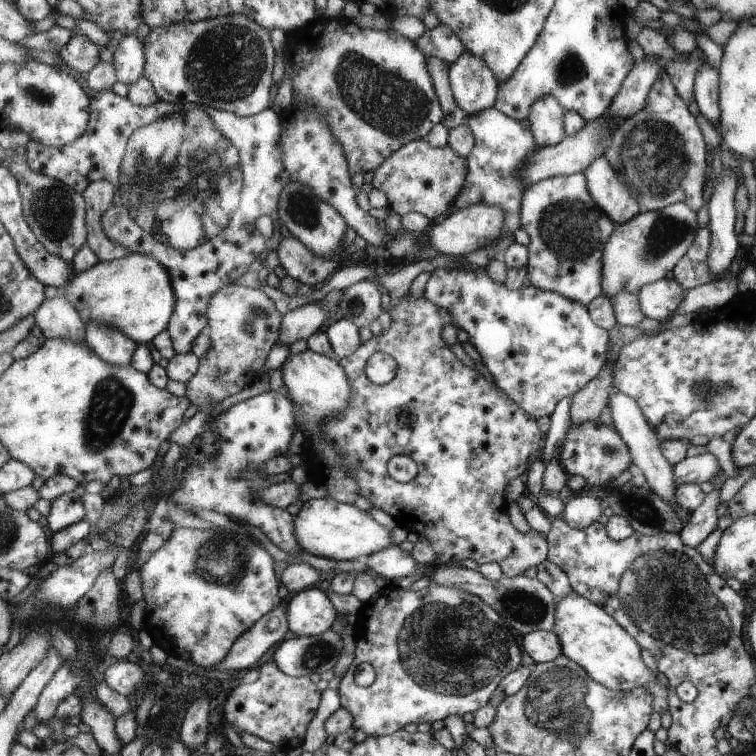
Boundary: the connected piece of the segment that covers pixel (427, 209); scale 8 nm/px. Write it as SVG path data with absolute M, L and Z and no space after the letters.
M422 138L411 140L395 150L368 178L374 189L386 194L389 210L401 216L408 212L420 212L432 223L440 214L448 213L469 172L467 158L456 154L450 145L433 147Z

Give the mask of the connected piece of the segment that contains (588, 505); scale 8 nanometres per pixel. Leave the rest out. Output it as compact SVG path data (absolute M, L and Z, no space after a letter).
M580 494L564 505L561 517L573 529L583 529L600 518L604 506L598 499Z

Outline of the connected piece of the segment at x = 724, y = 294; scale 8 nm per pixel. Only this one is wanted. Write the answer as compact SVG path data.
M738 257L732 261L728 270L728 277L726 278L701 284L696 288L687 290L686 296L680 302L675 314L692 312L697 314L702 308L717 311L728 305L739 294L738 284L743 268L740 266Z

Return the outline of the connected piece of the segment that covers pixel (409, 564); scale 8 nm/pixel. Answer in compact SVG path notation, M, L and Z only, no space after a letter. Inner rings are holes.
M393 543L365 557L363 561L373 574L384 576L389 582L418 570L417 562L412 558L409 548Z

